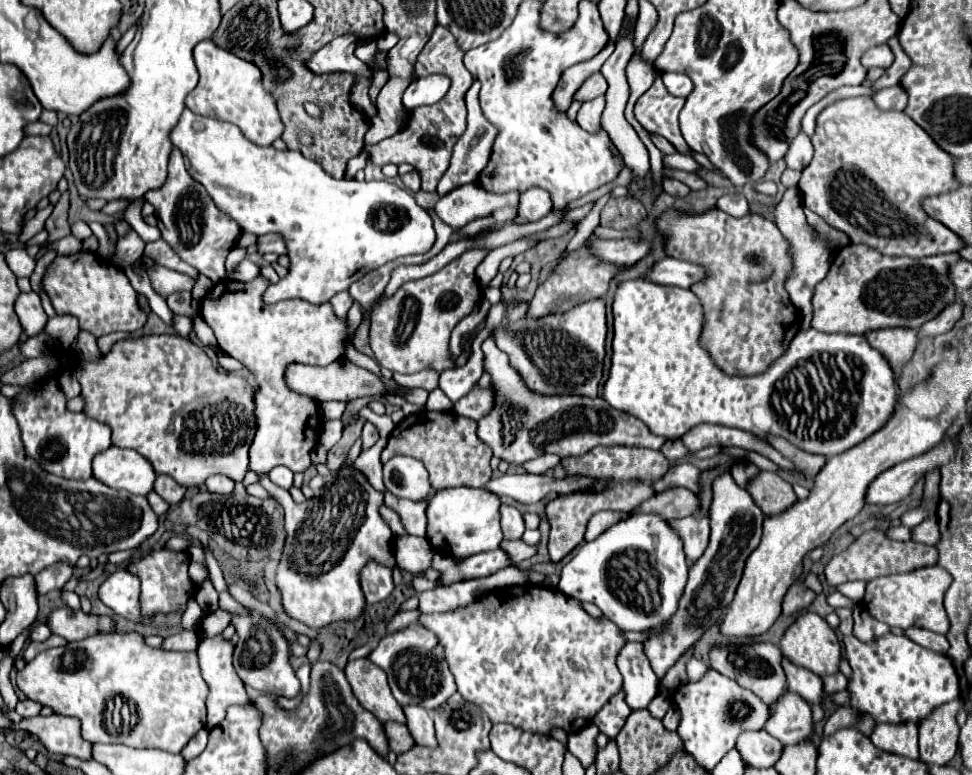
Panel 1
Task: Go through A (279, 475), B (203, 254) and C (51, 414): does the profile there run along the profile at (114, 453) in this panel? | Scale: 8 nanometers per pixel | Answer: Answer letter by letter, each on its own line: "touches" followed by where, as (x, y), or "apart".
A: apart
B: apart
C: touches (95, 456)

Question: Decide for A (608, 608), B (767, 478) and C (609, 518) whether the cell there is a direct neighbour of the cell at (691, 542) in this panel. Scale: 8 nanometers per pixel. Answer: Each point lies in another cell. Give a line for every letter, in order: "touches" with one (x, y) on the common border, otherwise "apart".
A: touches (681, 542)
B: apart
C: apart

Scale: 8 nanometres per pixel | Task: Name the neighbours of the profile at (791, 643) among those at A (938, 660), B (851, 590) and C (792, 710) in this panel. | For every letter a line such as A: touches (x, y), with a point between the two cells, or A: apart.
A: touches (842, 648)
B: apart
C: apart

